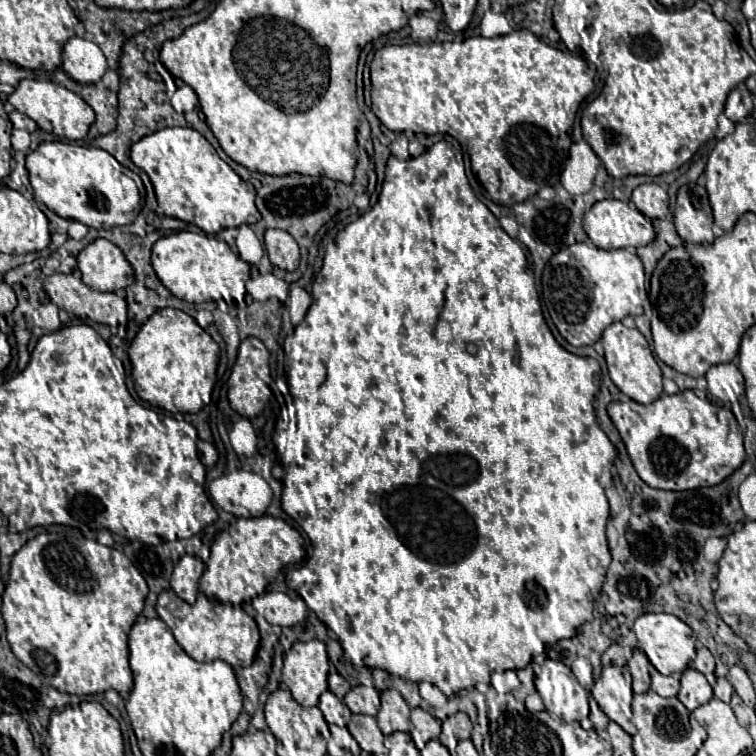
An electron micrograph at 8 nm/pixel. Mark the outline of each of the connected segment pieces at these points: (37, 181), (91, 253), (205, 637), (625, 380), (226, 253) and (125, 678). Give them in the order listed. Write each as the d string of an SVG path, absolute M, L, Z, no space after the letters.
M64 141L40 143L36 151L30 151L26 155L26 169L28 169L36 199L40 199L56 215L82 221L84 225L94 227L94 229L110 229L118 225L128 225L136 219L136 215L144 207L146 191L144 191L144 183L140 175L120 165L108 151L100 147L80 147L80 145L72 145Z
M96 239L78 255L82 281L94 291L118 291L134 283L134 269L122 249L108 239Z
M174 591L160 593L156 611L160 619L172 629L180 647L196 661L214 661L222 659L232 667L248 667L252 665L258 645L260 645L260 631L256 621L244 613L240 607L214 603L204 593L198 595L196 603L190 605L182 601Z
M612 323L602 333L602 345L606 351L606 363L614 385L634 399L636 403L654 403L662 395L662 371L648 347L648 341L638 329L628 329L622 323Z
M172 233L158 239L152 247L152 267L160 281L170 289L176 297L188 303L204 303L224 299L230 309L244 309L246 297L246 281L250 279L250 265L242 261L226 241L216 237L206 237L204 233Z
M40 533L38 537L30 539L12 559L10 565L10 581L6 585L6 591L2 595L2 617L6 621L6 637L12 645L14 655L30 667L36 675L40 675L46 683L56 687L58 691L72 693L72 695L92 695L92 693L104 693L108 689L114 689L118 693L128 693L132 689L130 681L130 665L128 665L128 627L134 625L136 617L144 609L144 599L148 595L148 585L144 577L138 573L138 569L132 565L132 561L106 545L100 545L98 541L88 541L82 535L80 537L70 537L70 535L60 535L60 533Z

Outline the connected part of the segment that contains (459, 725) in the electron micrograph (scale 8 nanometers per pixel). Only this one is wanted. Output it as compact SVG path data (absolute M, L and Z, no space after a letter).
M460 712L456 713L454 717L448 717L444 720L438 740L453 754L458 741L470 739L470 733L472 733L472 723L470 723L468 715Z

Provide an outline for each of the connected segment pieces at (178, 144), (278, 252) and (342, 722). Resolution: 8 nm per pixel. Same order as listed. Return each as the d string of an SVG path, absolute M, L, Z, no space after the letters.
M166 127L152 135L146 135L142 141L132 145L130 157L132 157L134 165L138 165L140 169L144 169L148 173L148 177L154 185L156 199L158 199L158 214L192 223L210 235L214 235L226 227L252 225L252 223L260 221L260 213L255 205L254 187L242 181L230 169L230 165L218 157L216 149L206 141L206 137L192 127Z
M268 229L264 235L264 245L272 265L286 271L294 271L298 267L300 251L298 251L298 243L290 233L282 229Z
M324 691L320 695L318 707L324 713L324 719L328 723L338 725L338 727L346 727L348 721L350 721L350 717L352 717L352 711L346 707L346 703L340 701L332 691Z

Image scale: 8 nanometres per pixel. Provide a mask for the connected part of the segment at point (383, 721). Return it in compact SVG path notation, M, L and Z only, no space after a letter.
M386 689L380 693L382 709L376 719L382 733L387 736L394 731L410 731L410 709L404 697L396 689Z

